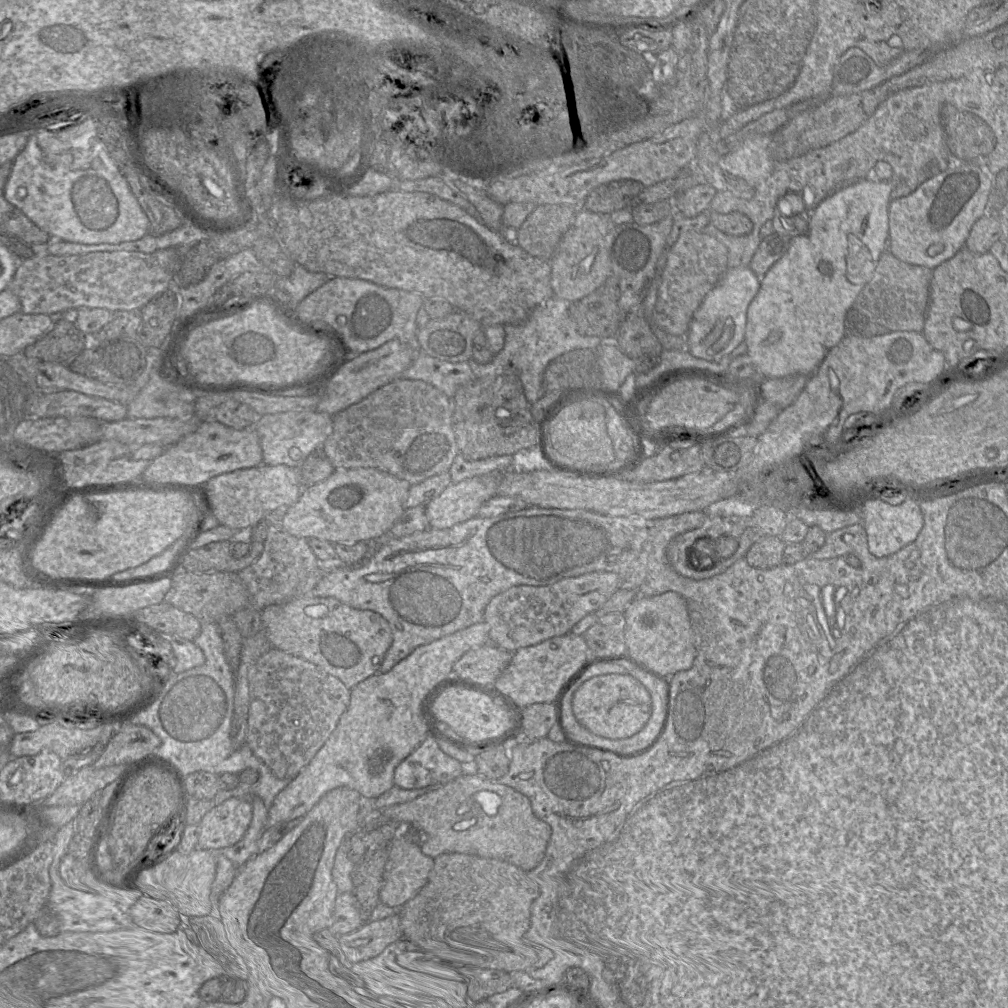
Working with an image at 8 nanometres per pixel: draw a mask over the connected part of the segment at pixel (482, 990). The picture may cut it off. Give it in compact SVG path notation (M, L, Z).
M469 963L462 964L459 971L468 981L467 999L471 1003L477 1003L508 988L517 988L512 983L510 974L504 970L484 968Z

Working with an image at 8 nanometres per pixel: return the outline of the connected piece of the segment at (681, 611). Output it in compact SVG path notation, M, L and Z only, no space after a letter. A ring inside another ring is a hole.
M674 591L639 596L625 608L625 637L629 650L661 675L674 675L694 665L698 655L687 601Z

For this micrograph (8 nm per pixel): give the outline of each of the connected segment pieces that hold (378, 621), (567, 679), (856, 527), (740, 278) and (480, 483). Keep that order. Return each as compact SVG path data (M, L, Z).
M311 592L288 602L266 607L262 610L261 620L272 648L315 664L340 679L349 689L380 673L381 665L393 643L390 624L381 614L353 608L335 598L314 597Z
M569 632L516 650L510 665L497 681L503 691L526 707L556 702L568 695L571 683L597 656L591 653L583 635Z
M854 524L828 533L825 544L810 556L817 559L829 559L845 554L854 554L860 560L872 554L866 530L862 524Z
M749 266L728 268L694 312L685 335L688 351L706 361L717 361L744 341L747 309L760 288L760 279Z
M494 472L451 483L425 506L429 528L446 529L477 517L481 505L497 495L503 473Z

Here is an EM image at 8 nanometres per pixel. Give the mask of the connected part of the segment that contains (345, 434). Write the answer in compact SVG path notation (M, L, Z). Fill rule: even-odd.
M397 378L335 414L332 432L322 445L321 453L335 469L374 468L416 485L435 475L449 472L459 454L452 414L452 398L434 386L421 380Z

